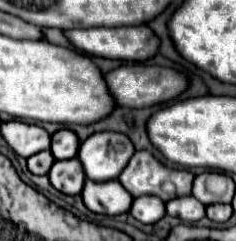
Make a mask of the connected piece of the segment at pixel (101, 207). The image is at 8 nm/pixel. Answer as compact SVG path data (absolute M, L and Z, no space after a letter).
M88 179L82 191L82 199L90 211L104 215L126 213L130 211L130 203L134 201L134 197L116 179L104 183L94 183Z

